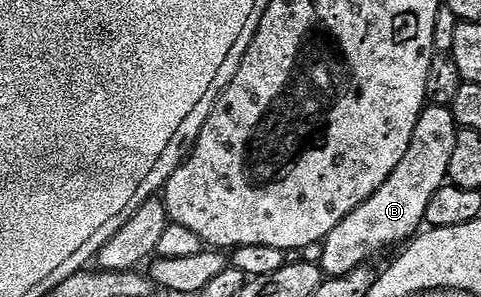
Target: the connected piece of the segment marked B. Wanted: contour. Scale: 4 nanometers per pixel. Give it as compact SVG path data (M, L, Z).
M430 104L421 112L419 123L415 123L415 131L411 135L411 147L407 147L407 155L399 159L399 167L391 171L387 183L383 183L371 199L355 207L351 215L342 219L335 231L325 236L320 246L319 266L326 278L342 277L360 265L369 265L372 257L387 252L392 245L404 246L418 236L431 195L446 184L449 176L451 151L455 147L458 128L452 108Z

